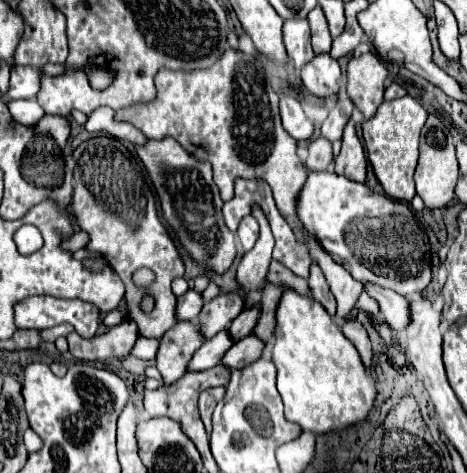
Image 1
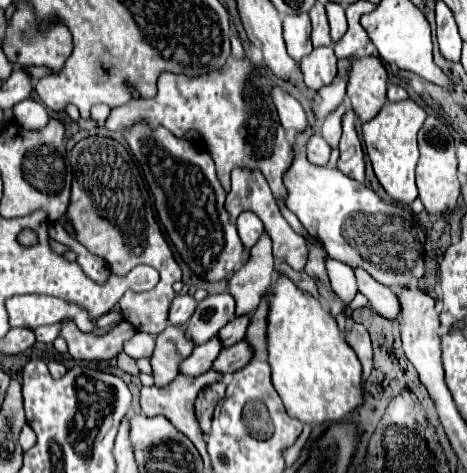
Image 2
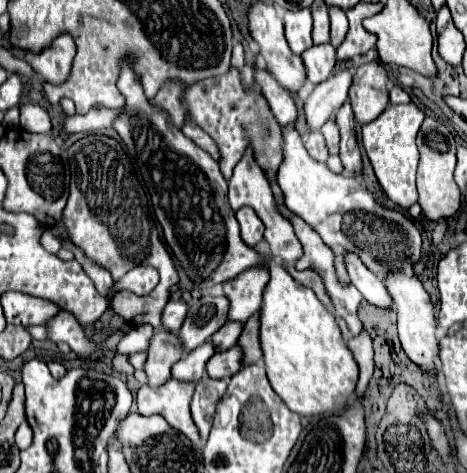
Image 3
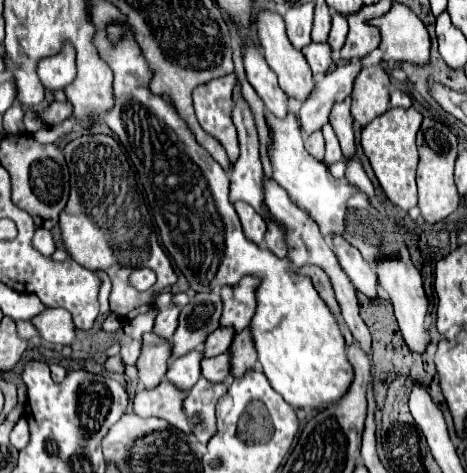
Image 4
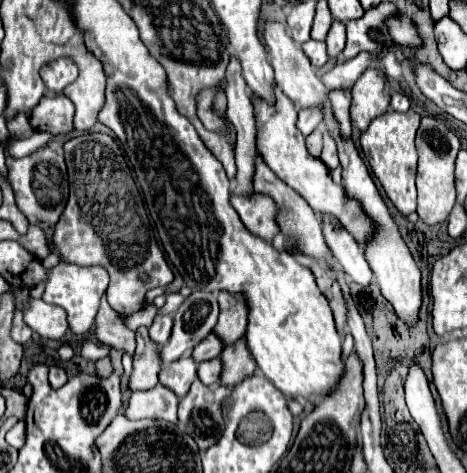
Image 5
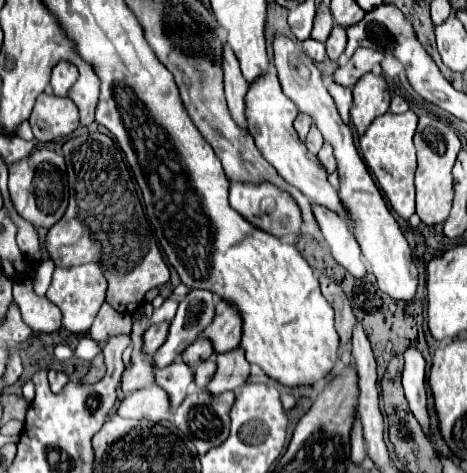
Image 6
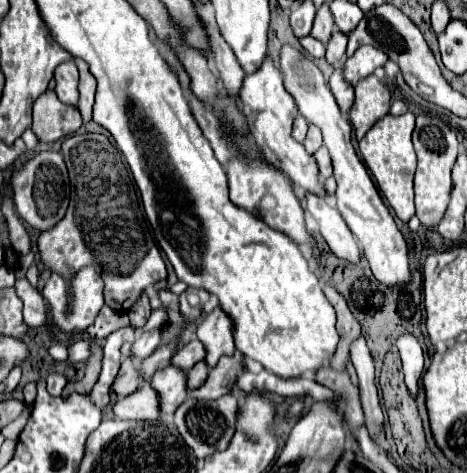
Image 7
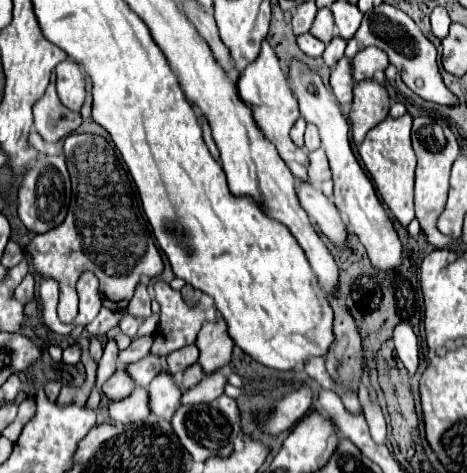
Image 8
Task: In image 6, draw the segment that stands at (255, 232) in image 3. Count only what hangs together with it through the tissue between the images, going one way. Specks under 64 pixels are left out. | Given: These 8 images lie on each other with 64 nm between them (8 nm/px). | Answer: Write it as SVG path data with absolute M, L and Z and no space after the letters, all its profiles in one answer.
M232 182L230 184L230 206L240 212L248 222L252 222L252 226L272 234L272 236L294 236L300 234L300 210L294 204L294 200L286 194L280 192L278 188L274 188L272 184L244 184L244 182Z

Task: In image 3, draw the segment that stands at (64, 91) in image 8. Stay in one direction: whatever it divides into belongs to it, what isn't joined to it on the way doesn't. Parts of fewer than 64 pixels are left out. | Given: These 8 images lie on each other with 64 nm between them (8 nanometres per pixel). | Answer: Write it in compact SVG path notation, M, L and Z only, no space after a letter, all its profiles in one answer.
M4 34L2 42L4 42L4 48L8 52L12 52L16 58L24 58L38 72L38 76L42 80L60 84L68 78L70 64L72 64L74 54L76 54L76 44L74 44L70 34L60 34L58 40L52 40L52 44L48 48L40 50L38 54L14 48L10 44L10 34Z

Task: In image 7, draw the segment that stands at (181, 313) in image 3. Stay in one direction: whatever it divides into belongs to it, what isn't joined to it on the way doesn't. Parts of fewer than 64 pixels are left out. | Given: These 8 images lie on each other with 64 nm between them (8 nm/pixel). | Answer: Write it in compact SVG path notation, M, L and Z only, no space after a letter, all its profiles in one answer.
M162 328L142 332L138 336L138 340L132 344L132 356L138 358L138 360L144 360L160 346L160 342L162 342Z

